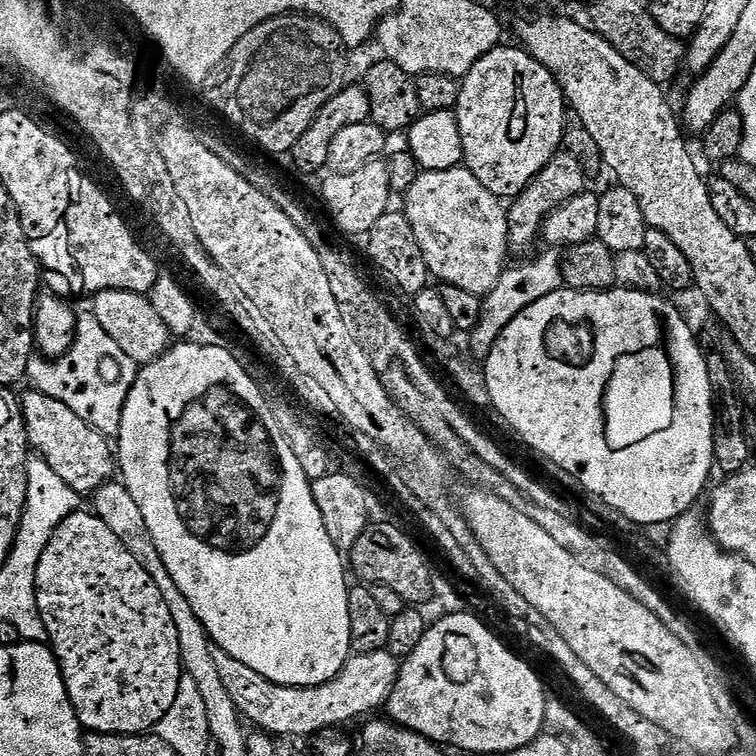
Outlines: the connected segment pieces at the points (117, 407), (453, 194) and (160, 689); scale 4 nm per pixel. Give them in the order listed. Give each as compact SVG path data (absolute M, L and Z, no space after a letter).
M88 318L85 324L83 321L77 327L76 342L71 350L62 357L62 362L53 364L56 364L52 368L54 375L64 376L68 372L68 381L54 388L58 402L66 402L78 418L94 426L103 436L119 437L122 410L136 381L138 365L118 342L114 342L114 338L110 338L110 334L106 334L106 330L102 330L102 322L94 318Z
M466 167L438 170L437 172L421 171L420 177L410 186L403 197L402 211L408 217L414 230L414 238L418 238L418 246L422 250L422 258L426 258L426 266L437 281L453 284L462 290L470 290L470 294L486 297L494 290L496 283L506 269L504 259L510 253L508 243L508 213L501 197L490 194L474 174Z
M81 510L70 514L70 518L61 522L58 530L54 530L54 538L50 538L50 546L46 546L46 550L42 550L36 579L38 610L42 614L42 622L46 622L47 643L56 655L56 661L60 664L68 697L81 725L92 734L98 732L109 732L119 736L148 734L155 729L157 722L166 714L166 710L170 710L170 706L174 706L174 698L178 695L178 682L182 675L178 629L174 626L174 618L170 618L166 598L162 598L162 590L158 590L154 578L150 578L150 574L146 574L146 570L140 565L138 558L134 558L134 554L130 554L130 550L120 541L118 534L114 534L114 530L110 530L110 526L106 526L106 522L102 522L100 516L91 511L88 512Z

